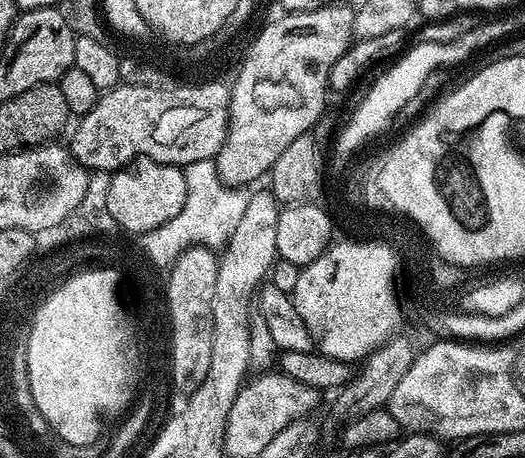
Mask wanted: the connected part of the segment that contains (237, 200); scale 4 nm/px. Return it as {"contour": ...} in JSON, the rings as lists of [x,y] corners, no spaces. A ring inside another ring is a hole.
{"contour":[[[197,160],[193,164],[182,167],[185,176],[185,208],[169,220],[161,228],[146,231],[142,240],[146,243],[147,250],[154,258],[162,261],[166,257],[179,258],[193,246],[208,248],[222,248],[233,236],[233,228],[245,216],[248,195],[242,189],[229,186],[219,179],[219,173],[212,160]]]}

